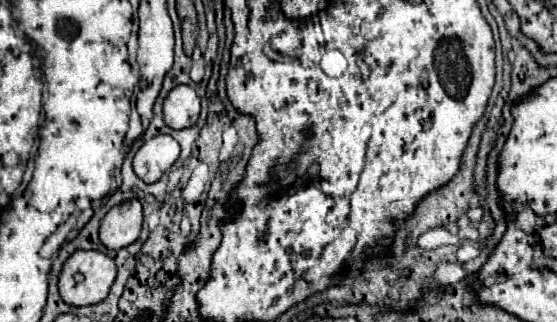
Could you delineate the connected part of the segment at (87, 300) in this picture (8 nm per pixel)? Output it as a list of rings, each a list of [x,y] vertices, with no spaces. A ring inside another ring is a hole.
[[[76,250],[62,266],[58,292],[70,306],[90,306],[102,302],[116,278],[116,264],[102,252]]]

